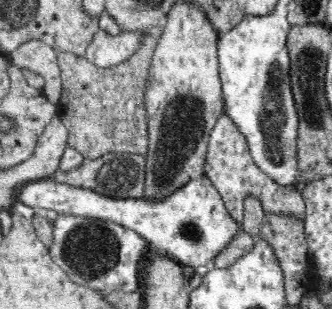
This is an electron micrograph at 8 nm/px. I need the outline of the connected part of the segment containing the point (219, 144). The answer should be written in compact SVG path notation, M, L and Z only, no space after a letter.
M223 112L218 118L218 123L210 133L204 158L203 174L218 190L225 208L237 223L243 223L245 199L248 195L253 195L260 202L265 213L274 214L274 216L292 216L296 221L302 222L304 219L298 219L298 217L305 218L305 203L301 192L298 191L295 184L278 185L257 166L252 154L250 154L248 140L226 112Z

